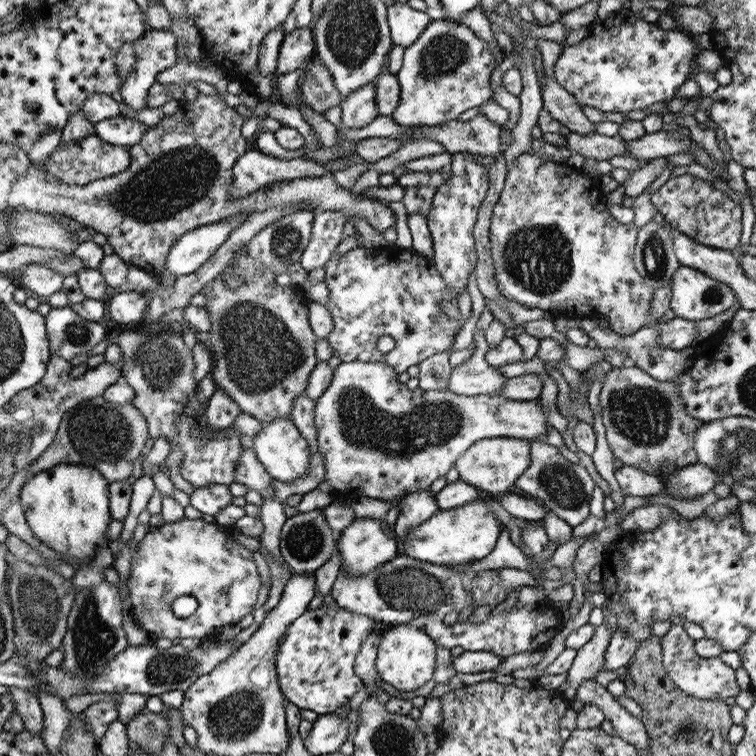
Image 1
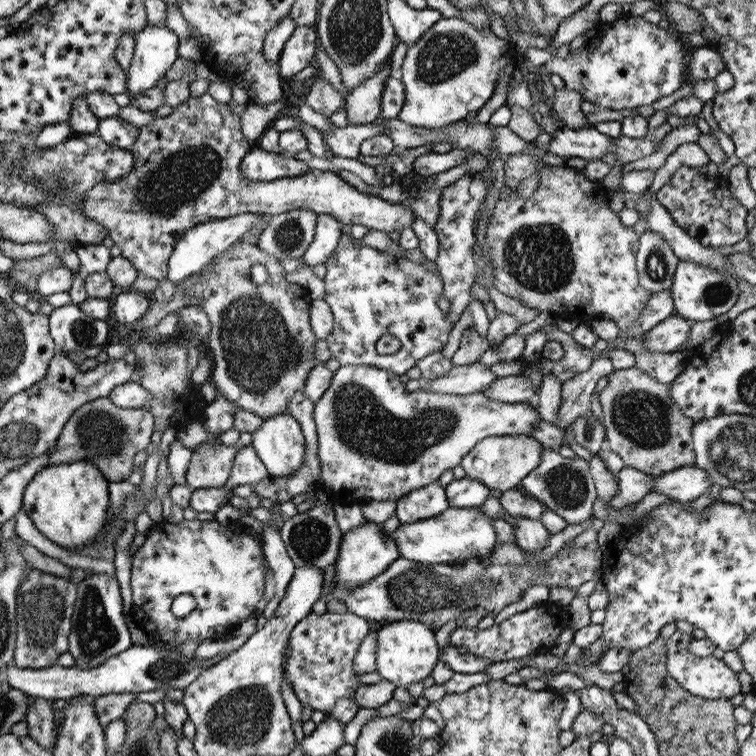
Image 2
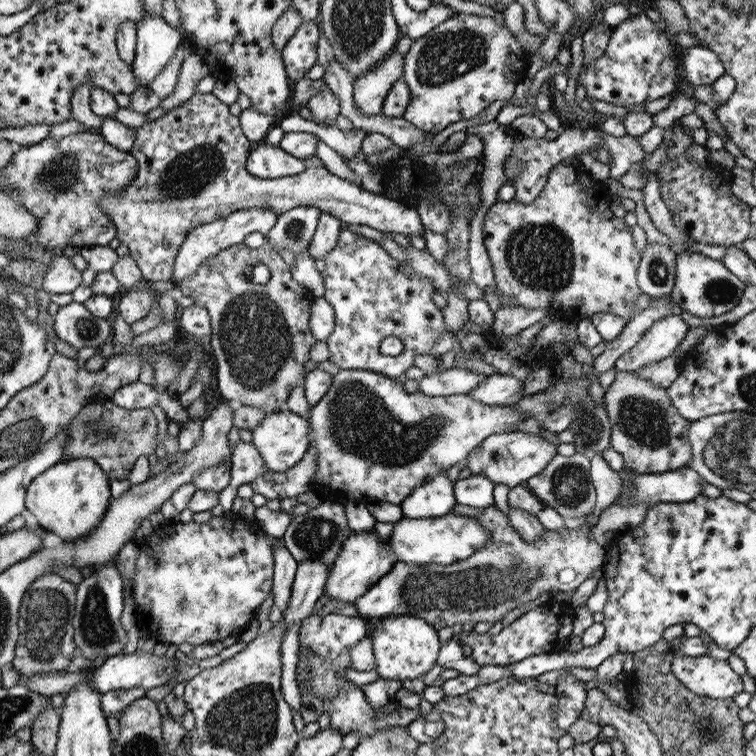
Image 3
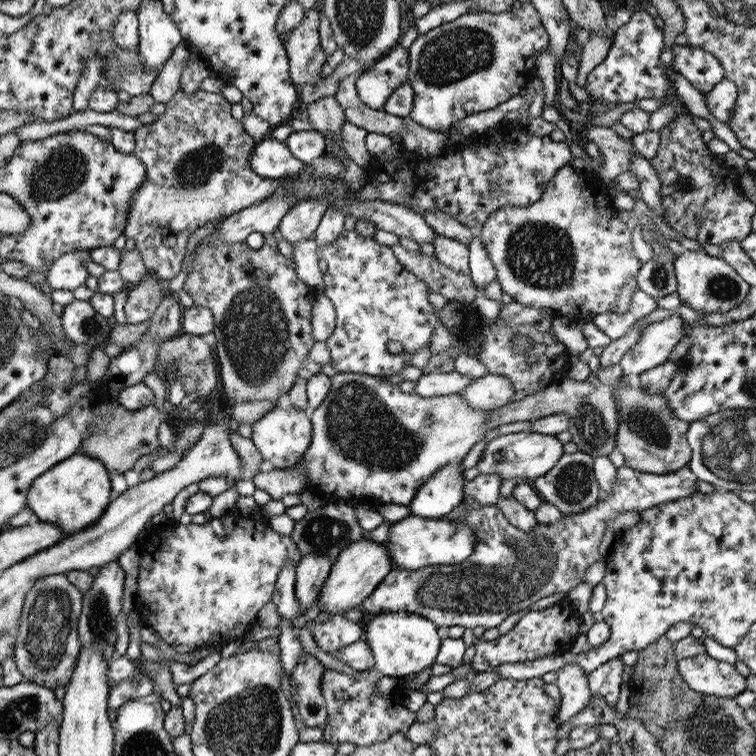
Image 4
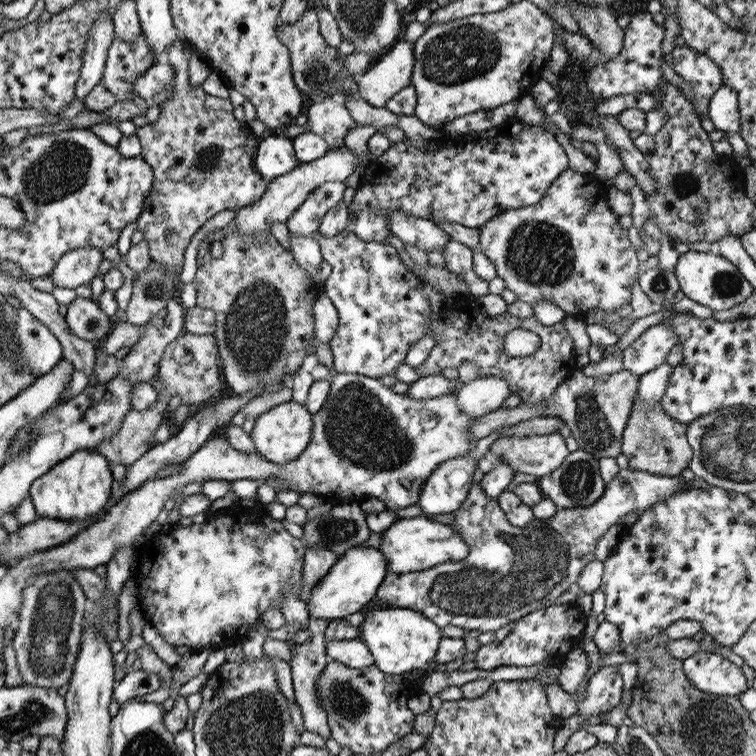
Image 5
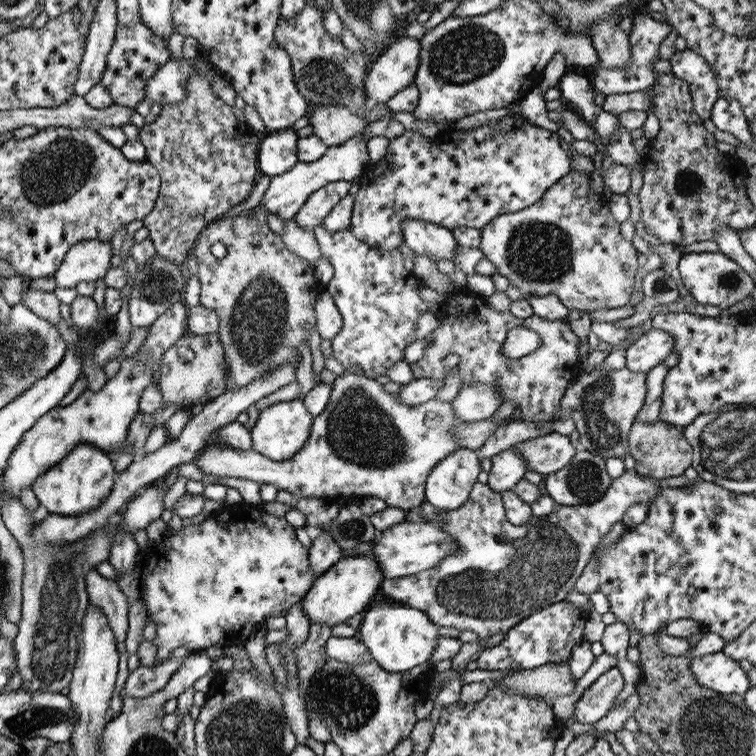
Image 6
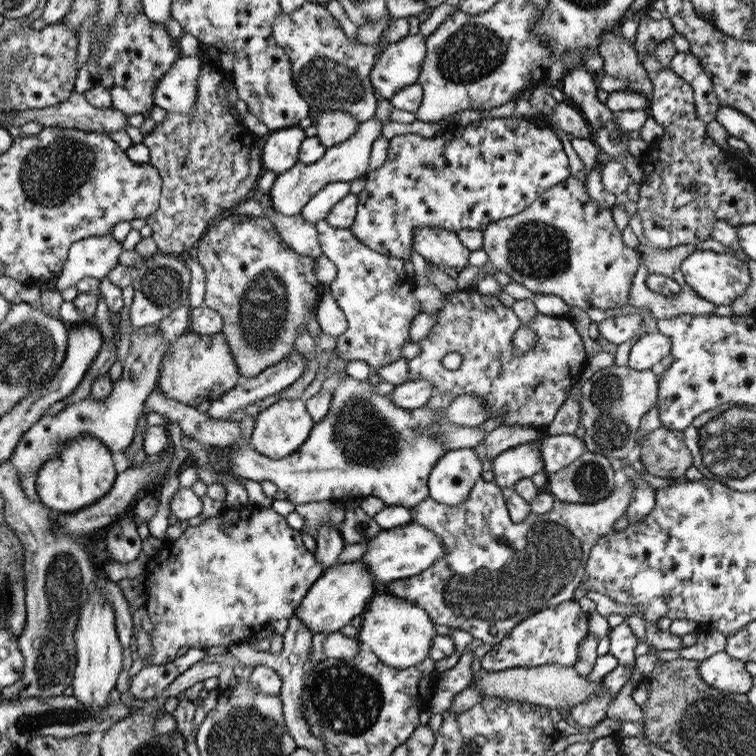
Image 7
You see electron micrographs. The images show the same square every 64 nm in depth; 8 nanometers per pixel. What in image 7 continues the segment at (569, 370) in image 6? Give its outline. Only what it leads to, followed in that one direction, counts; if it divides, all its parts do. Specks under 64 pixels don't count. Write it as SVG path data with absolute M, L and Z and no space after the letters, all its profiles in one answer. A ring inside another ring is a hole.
M475 290L447 294L435 316L437 320L431 332L417 342L421 354L407 362L409 382L429 380L433 384L433 394L449 392L453 400L461 394L475 394L485 400L485 406L491 406L491 418L501 418L501 426L531 426L547 432L547 426L567 400L587 360L583 342L571 320L535 314L527 326L537 336L537 344L525 354L515 354L511 338L525 322L519 322L511 308L499 304L499 294L483 296ZM449 352L461 356L461 366L457 370L445 370L441 366L441 358Z

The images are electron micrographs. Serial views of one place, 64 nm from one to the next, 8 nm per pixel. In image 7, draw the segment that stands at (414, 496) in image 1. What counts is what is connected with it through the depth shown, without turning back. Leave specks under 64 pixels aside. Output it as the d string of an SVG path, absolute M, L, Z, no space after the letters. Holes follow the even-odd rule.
M469 448L451 450L437 460L429 474L429 498L439 504L459 506L467 500L473 484L481 478L481 460Z

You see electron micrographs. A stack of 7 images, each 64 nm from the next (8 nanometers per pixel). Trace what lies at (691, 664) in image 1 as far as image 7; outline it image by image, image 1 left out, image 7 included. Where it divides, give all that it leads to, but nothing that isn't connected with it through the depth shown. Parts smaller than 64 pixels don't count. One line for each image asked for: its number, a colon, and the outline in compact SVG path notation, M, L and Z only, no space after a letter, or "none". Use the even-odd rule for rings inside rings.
2: M675 630L667 638L667 642L665 642L665 650L667 650L665 668L667 668L669 678L675 680L675 684L679 684L679 688L683 688L687 694L691 694L695 698L703 698L703 700L731 700L733 696L741 694L737 674L731 672L719 656L707 656L707 658L693 656L687 650L689 642L691 642L691 636L687 636L681 630Z
3: M685 634L671 642L671 674L677 682L683 684L695 696L703 696L709 700L733 700L737 694L743 692L741 676L737 676L727 662L715 660L711 656L683 656L679 652L679 644L683 642Z
4: M707 654L677 660L677 674L689 690L701 696L735 698L747 690L747 678L739 676L733 664L717 662Z
5: M697 652L685 658L683 676L695 690L709 696L739 698L745 690L749 690L749 682L745 680L741 668L709 652Z
6: M723 652L691 658L689 674L697 686L721 696L743 696L751 688L747 674L739 668L739 662L727 658Z
7: M725 652L701 660L697 674L703 684L725 694L747 694L753 688L753 678L747 674L745 664Z

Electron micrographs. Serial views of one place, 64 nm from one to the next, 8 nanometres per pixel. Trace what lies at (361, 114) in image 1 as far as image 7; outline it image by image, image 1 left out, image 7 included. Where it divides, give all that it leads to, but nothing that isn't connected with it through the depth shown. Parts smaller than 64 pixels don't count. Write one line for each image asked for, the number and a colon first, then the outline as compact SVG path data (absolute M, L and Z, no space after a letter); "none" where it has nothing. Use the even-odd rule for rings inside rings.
2: M387 60L387 64L373 78L363 80L345 96L345 112L349 126L363 126L381 118L381 92L389 76L393 74L391 62Z
3: M393 50L371 72L353 80L353 102L363 114L379 114L387 92L403 76L403 56Z
4: M395 46L389 54L385 54L379 62L375 62L367 72L361 72L355 80L355 94L359 96L361 104L369 106L371 110L383 110L385 100L407 82L409 72L409 54L407 48Z
5: M397 40L387 52L371 62L361 78L357 78L357 92L367 104L375 108L385 108L391 96L411 84L411 72L413 42Z
6: M401 36L379 50L363 82L363 90L371 104L385 104L391 96L413 84L419 66L419 48L419 40Z
7: M405 36L399 42L389 44L369 72L375 96L389 100L401 88L415 84L421 72L423 58L423 36Z

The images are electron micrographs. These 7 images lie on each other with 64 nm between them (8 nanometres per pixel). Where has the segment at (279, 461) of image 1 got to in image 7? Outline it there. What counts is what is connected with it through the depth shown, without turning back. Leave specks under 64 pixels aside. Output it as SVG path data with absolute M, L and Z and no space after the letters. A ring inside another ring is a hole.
M279 400L275 404L267 406L263 412L259 412L259 416L255 418L249 448L259 452L265 458L271 458L271 460L287 458L291 454L297 454L301 444L307 440L313 424L315 422L311 420L309 412L307 412L305 402L301 402L301 400Z

